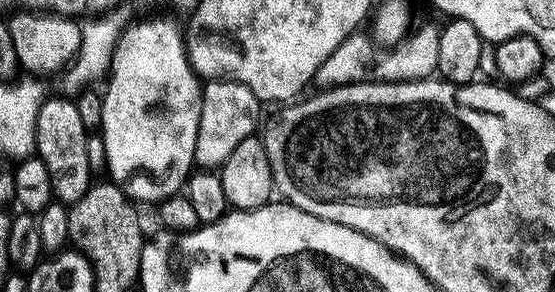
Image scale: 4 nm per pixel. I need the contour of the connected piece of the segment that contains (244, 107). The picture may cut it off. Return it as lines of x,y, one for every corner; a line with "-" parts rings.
217,79
203,87
203,104
201,105
201,121
197,129
197,145
195,161
203,169
222,168
224,161
245,141
245,137
256,134
255,126
259,123
259,107
261,101
245,85
235,83
231,79

